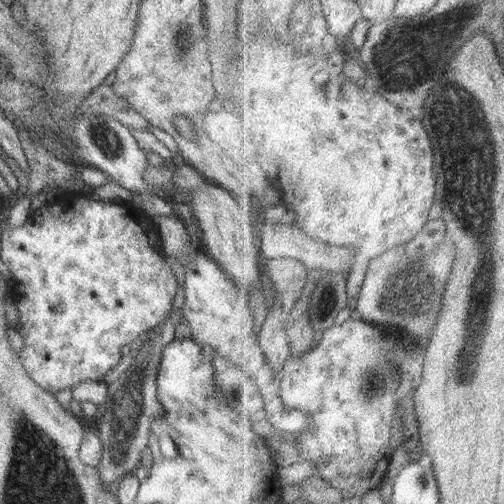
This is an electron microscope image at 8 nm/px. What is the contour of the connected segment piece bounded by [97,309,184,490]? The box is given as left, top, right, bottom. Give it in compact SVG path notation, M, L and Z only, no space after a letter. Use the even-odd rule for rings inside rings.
M181 309L176 313L170 312L164 322L149 329L145 340L137 350L134 362L120 374L115 382L107 384L108 398L104 402L106 412L99 420L103 456L97 466L102 486L107 490L113 490L122 477L130 473L135 475L140 467L141 452L148 445L150 420L158 412L162 412L162 406L156 400L156 377L162 360L162 351L169 342L175 339L175 326L180 319L184 319Z

